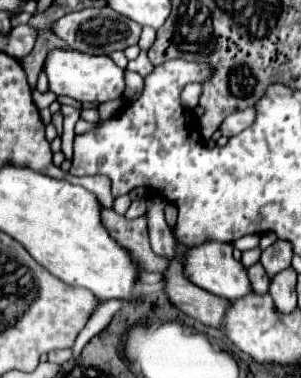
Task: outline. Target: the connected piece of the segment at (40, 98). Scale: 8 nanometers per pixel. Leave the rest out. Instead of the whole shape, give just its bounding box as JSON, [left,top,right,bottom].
[32,88,57,110]

